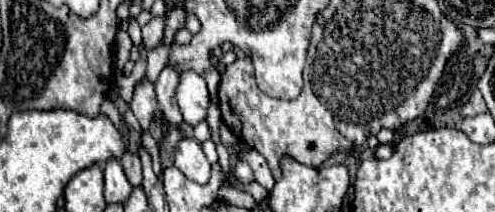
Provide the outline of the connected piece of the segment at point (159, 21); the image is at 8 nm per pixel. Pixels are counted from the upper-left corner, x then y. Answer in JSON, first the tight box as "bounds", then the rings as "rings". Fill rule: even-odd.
{"bounds":[141,17,163,49],"rings":[[[163,17],[151,19],[145,27],[141,28],[142,40],[145,43],[145,49],[153,49],[161,45],[161,31],[163,31]]]}

